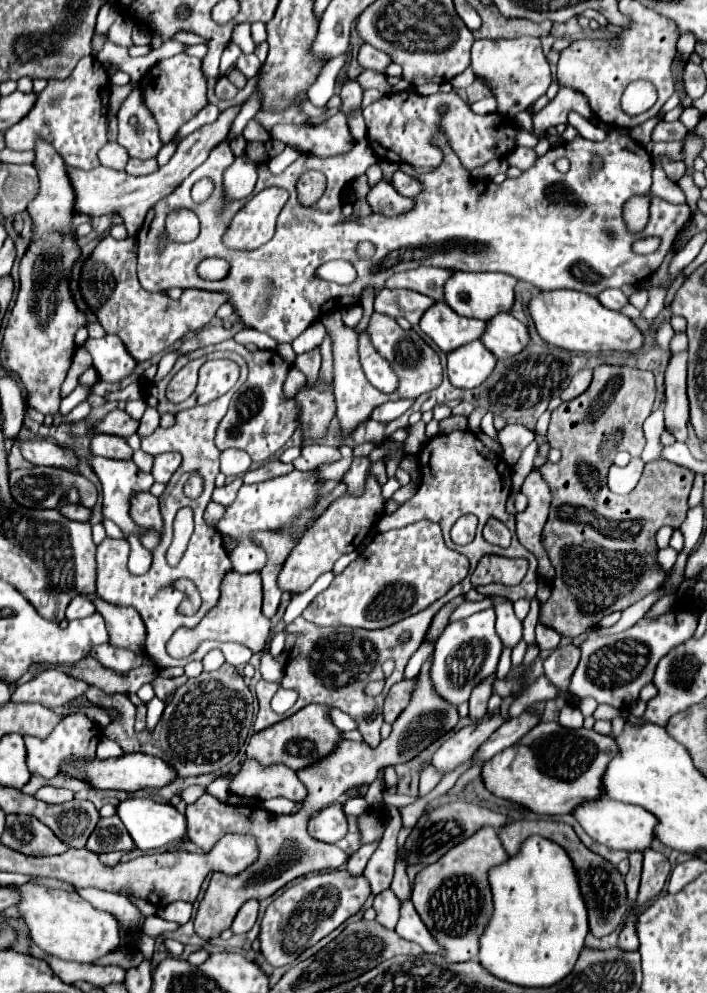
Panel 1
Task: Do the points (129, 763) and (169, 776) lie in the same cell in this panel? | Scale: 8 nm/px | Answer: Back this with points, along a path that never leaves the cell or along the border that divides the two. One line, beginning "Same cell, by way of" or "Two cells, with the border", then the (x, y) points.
Same cell, by way of (149, 770)

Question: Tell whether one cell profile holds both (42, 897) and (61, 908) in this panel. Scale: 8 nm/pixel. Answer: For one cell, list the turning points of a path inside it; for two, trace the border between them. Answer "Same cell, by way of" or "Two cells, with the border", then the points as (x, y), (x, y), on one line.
Same cell, by way of (52, 907)

